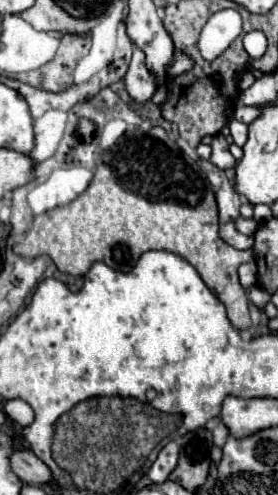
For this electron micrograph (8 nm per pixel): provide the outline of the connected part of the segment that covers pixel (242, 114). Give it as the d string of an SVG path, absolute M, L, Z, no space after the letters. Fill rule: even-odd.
M237 107L237 113L235 113L237 121L243 121L243 123L247 123L247 125L249 125L257 115L259 115L259 109L257 109L257 107Z

